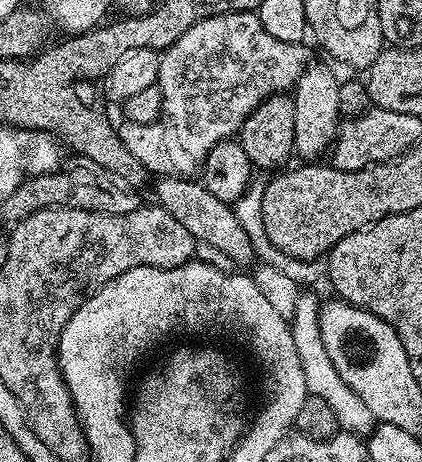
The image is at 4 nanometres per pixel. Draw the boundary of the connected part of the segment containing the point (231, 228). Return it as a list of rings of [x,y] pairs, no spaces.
[[[165,175],[154,180],[154,202],[171,214],[185,229],[189,229],[191,236],[200,244],[208,243],[215,251],[220,251],[227,259],[235,263],[256,262],[257,256],[253,245],[249,241],[249,233],[241,229],[241,221],[237,221],[232,204],[217,201],[209,189],[205,189],[202,182],[192,181],[190,178],[178,179],[172,175]]]

